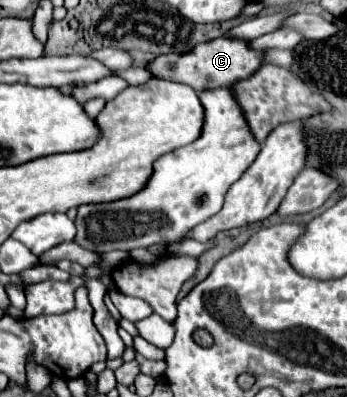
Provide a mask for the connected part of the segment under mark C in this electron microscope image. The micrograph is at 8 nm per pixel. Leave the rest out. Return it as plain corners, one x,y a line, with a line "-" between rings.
217,37
209,43
199,43
197,47
193,47
193,51
189,51
185,55
177,55
177,53
161,55
149,65
149,71
159,79
185,83
185,85
191,85
197,91
201,91
201,89
211,89
211,87
213,89
225,87
225,85
237,83
241,79
247,79
263,65
263,57
265,57
265,51
251,51
249,41
245,41
245,39

